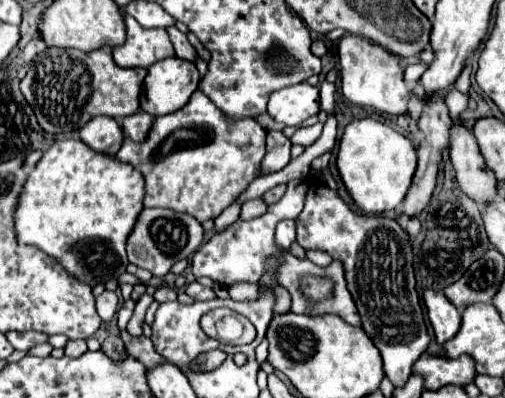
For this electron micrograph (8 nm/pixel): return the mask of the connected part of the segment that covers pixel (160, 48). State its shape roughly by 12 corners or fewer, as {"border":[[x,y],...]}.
{"border":[[126,17],[126,43],[114,49],[120,67],[148,69],[174,57],[164,29]]}

